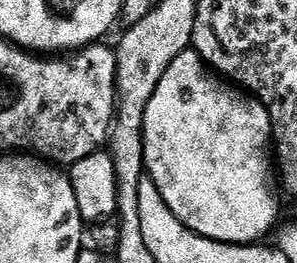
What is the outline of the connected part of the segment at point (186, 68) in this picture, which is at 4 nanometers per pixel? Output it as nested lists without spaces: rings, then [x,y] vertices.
[[[191,47],[172,59],[172,67],[164,71],[164,79],[160,79],[160,87],[156,87],[156,95],[152,95],[152,103],[144,111],[146,173],[176,219],[192,232],[224,244],[258,243],[278,221],[278,197],[274,194],[276,173],[272,168],[273,136],[274,125],[265,105],[219,76]]]

